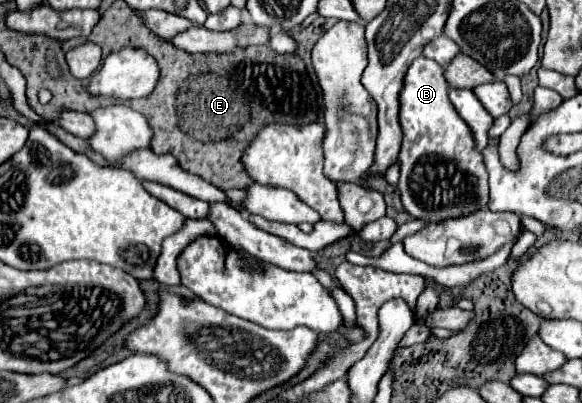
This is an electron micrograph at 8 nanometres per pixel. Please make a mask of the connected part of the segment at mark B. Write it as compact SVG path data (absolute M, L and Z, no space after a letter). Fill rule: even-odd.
M416 59L408 69L404 79L404 91L400 93L400 123L404 131L402 149L400 149L400 181L398 191L402 197L402 205L408 215L420 221L446 221L454 217L464 217L474 211L486 209L488 195L488 171L482 161L482 153L476 149L476 141L472 139L472 131L466 121L456 113L448 99L448 81L444 79L444 69L432 59Z

